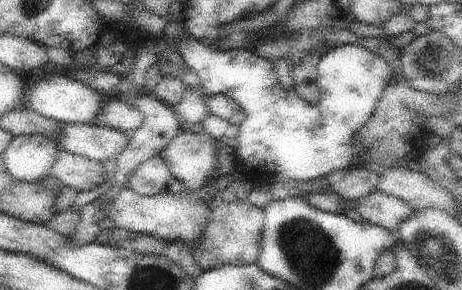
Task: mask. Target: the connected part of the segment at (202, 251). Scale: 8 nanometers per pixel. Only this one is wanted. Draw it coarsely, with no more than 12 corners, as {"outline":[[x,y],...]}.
{"outline":[[248,199],[209,200],[204,270],[258,263],[263,208]]}

